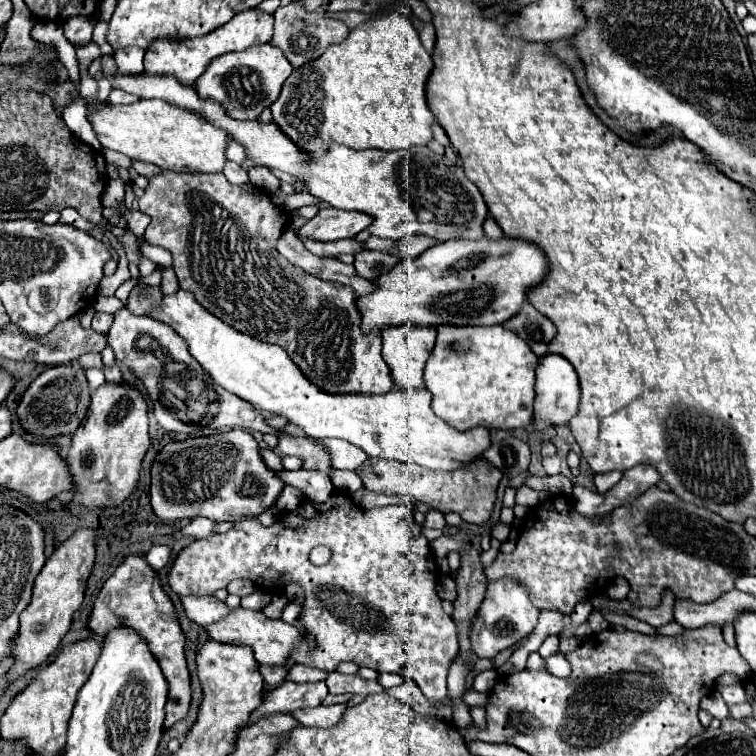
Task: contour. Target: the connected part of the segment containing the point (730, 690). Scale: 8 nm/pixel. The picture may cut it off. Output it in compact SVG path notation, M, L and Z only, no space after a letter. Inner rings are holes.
M720 687L718 689L720 695L724 697L726 705L738 705L738 703L746 703L746 691L742 687Z

